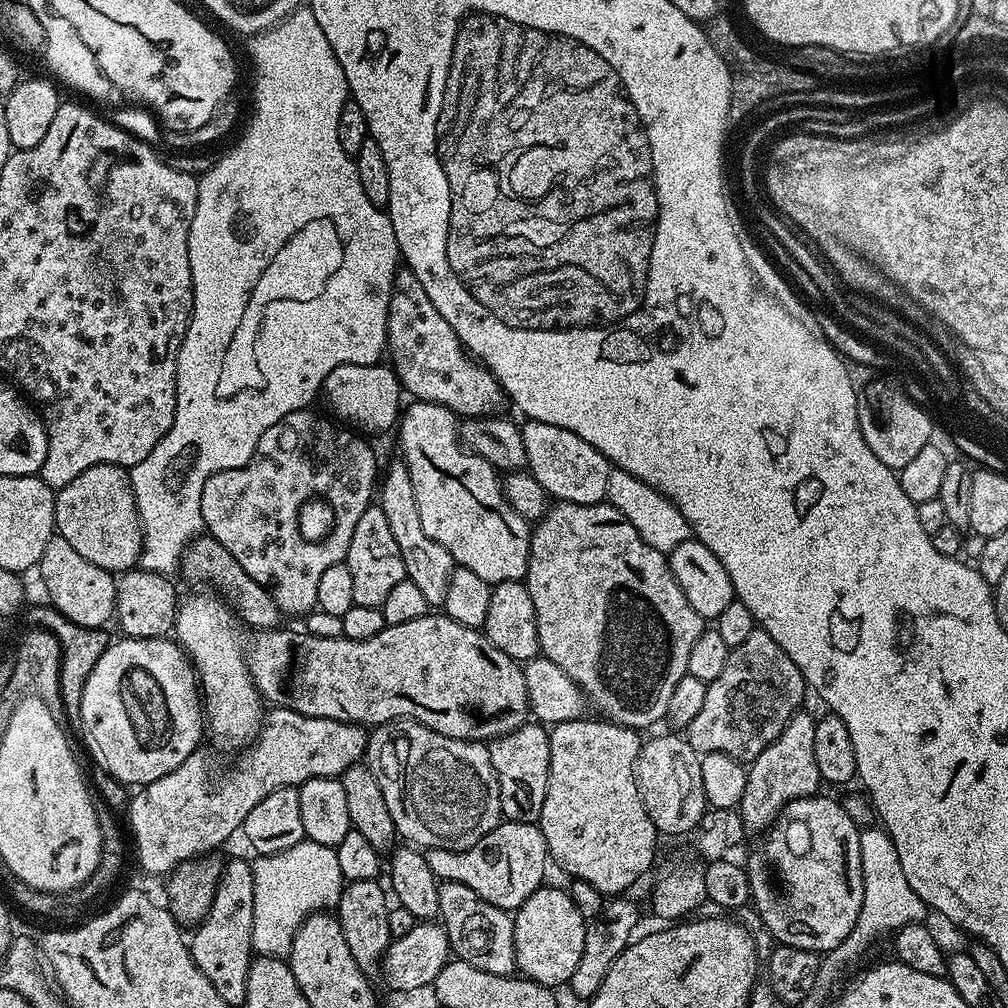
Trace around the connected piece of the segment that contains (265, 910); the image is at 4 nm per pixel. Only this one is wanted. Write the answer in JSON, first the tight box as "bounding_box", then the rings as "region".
{"bounding_box":[252,838,345,958],"region":[[[307,838],[290,850],[269,856],[257,855],[254,874],[254,934],[252,947],[259,955],[286,958],[292,949],[300,923],[311,913],[332,910],[344,893],[345,878],[338,867],[335,848],[327,848]]]}

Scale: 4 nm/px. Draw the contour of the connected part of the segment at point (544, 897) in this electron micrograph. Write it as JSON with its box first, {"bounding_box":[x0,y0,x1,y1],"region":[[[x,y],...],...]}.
{"bounding_box":[512,886,588,990],"region":[[[541,886],[526,898],[526,902],[522,902],[520,908],[515,909],[512,925],[517,969],[535,984],[556,990],[559,984],[567,985],[574,974],[578,958],[582,958],[582,944],[586,942],[588,926],[563,887],[548,887]]]}

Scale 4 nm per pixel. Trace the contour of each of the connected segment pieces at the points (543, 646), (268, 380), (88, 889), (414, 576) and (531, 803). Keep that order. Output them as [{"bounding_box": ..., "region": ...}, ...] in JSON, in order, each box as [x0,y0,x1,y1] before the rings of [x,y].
[{"bounding_box":[526,502,706,730],"region":[[[556,502],[549,507],[548,513],[535,521],[532,528],[532,541],[530,542],[530,554],[528,555],[528,574],[526,577],[530,602],[534,602],[534,614],[538,626],[538,642],[540,651],[554,666],[562,666],[566,674],[575,684],[584,691],[587,703],[592,704],[601,712],[599,715],[605,721],[620,724],[623,728],[635,728],[645,730],[651,724],[663,721],[668,715],[670,697],[674,694],[674,686],[683,676],[688,675],[688,663],[690,662],[690,650],[694,642],[706,630],[706,621],[700,617],[698,610],[686,602],[686,594],[682,594],[682,586],[674,578],[674,574],[668,565],[667,555],[654,546],[646,546],[642,538],[638,538],[638,530],[626,522],[626,518],[613,504],[601,502],[599,504],[566,504]]]},{"bounding_box":[130,6,402,577],"region":[[[307,6],[297,8],[282,23],[275,24],[267,32],[253,35],[251,40],[252,64],[256,67],[256,89],[252,92],[252,121],[249,122],[248,129],[241,134],[240,141],[217,164],[215,161],[198,180],[198,206],[194,210],[194,222],[190,222],[190,242],[188,243],[190,274],[192,275],[192,317],[188,323],[188,329],[184,335],[184,340],[180,344],[178,358],[176,359],[176,409],[174,410],[174,422],[166,435],[160,439],[158,446],[154,446],[154,450],[150,450],[150,454],[146,454],[146,458],[142,458],[142,462],[138,462],[130,470],[134,502],[138,506],[140,525],[144,535],[139,567],[151,572],[157,572],[166,577],[171,577],[179,569],[180,559],[190,541],[196,539],[197,536],[205,531],[204,519],[202,518],[202,486],[206,486],[206,482],[211,476],[218,474],[222,470],[234,470],[238,466],[246,466],[246,462],[250,462],[250,458],[254,454],[254,446],[258,446],[258,438],[262,434],[266,434],[266,430],[270,430],[270,426],[274,426],[274,422],[282,422],[282,418],[286,418],[286,414],[291,412],[305,411],[311,405],[308,403],[315,396],[317,399],[318,393],[323,389],[326,374],[339,370],[343,364],[366,366],[367,364],[381,363],[388,343],[388,307],[392,297],[392,283],[396,277],[397,267],[402,260],[398,238],[394,238],[394,226],[390,222],[387,211],[381,205],[370,202],[370,198],[366,198],[366,194],[362,190],[362,182],[358,179],[355,159],[348,156],[346,150],[342,150],[342,142],[338,142],[338,114],[342,114],[342,106],[350,99],[350,93],[346,82],[346,74],[342,70],[338,58],[334,58],[334,50],[330,50],[330,42],[326,42],[326,34],[322,34],[322,26],[318,26],[318,18],[314,18],[312,9]]]},{"bounding_box":[12,802,124,926],"region":[[[102,802],[97,803],[96,813],[98,814],[98,826],[102,834],[102,854],[94,874],[81,888],[75,888],[69,892],[39,892],[30,886],[16,882],[13,883],[12,892],[16,895],[16,900],[28,912],[33,912],[36,916],[41,916],[44,920],[57,920],[55,923],[60,926],[68,926],[77,919],[76,915],[83,910],[87,904],[92,904],[116,879],[120,876],[120,867],[124,864],[124,840],[120,837],[120,828],[116,825],[117,813],[113,812]]]},{"bounding_box":[378,458,454,605],"region":[[[396,458],[385,472],[383,469],[378,484],[378,506],[382,514],[386,514],[386,523],[394,534],[394,542],[398,542],[406,579],[418,586],[418,591],[425,596],[428,605],[443,605],[454,561],[446,546],[434,542],[434,538],[422,530],[422,518],[418,518],[418,498],[414,498],[414,482],[410,482],[410,470],[404,465],[403,459]]]},{"bounding_box":[488,722,550,824],"region":[[[529,722],[518,730],[488,744],[490,762],[494,766],[494,774],[500,783],[500,810],[503,819],[517,824],[534,824],[542,814],[542,802],[546,802],[548,775],[550,774],[550,738],[549,729],[539,722]]]}]

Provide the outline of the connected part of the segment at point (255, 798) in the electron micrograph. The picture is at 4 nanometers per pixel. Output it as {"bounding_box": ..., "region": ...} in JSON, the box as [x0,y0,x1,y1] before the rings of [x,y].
{"bounding_box":[126,707,368,877],"region":[[[269,707],[255,739],[239,753],[241,756],[229,768],[223,768],[214,757],[203,756],[203,751],[197,750],[190,754],[190,758],[186,758],[186,762],[182,762],[182,766],[178,766],[178,770],[170,770],[170,774],[158,778],[158,782],[143,785],[137,791],[140,793],[137,796],[135,793],[129,799],[126,817],[132,827],[136,860],[141,870],[152,876],[167,877],[184,861],[211,853],[216,850],[212,848],[226,843],[235,832],[237,835],[244,827],[246,814],[250,814],[250,810],[254,810],[254,806],[258,806],[266,794],[274,794],[274,790],[279,788],[305,784],[310,778],[338,778],[350,765],[361,763],[367,750],[368,732],[359,724],[314,718],[289,708]]]}

